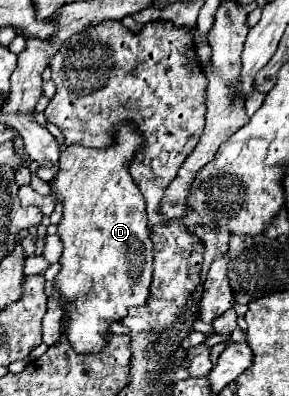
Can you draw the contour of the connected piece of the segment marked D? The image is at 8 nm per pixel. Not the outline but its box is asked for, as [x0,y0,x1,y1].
[49,124,153,354]

